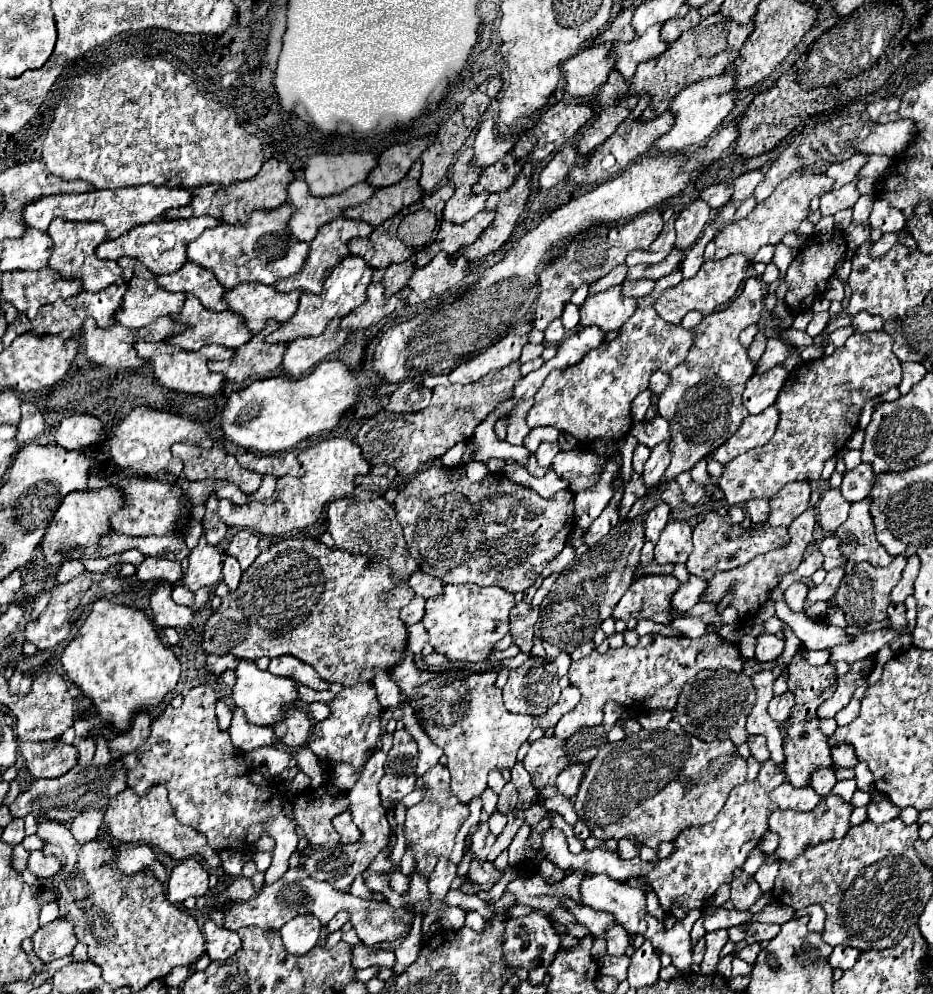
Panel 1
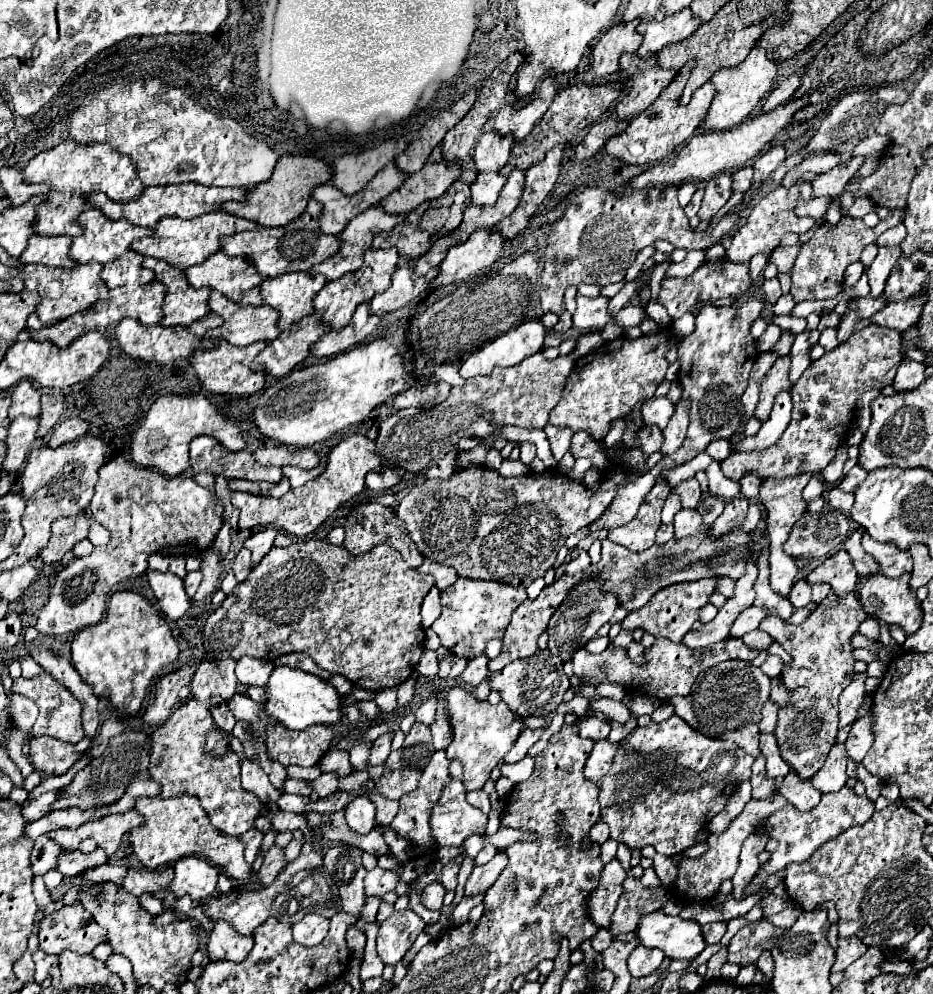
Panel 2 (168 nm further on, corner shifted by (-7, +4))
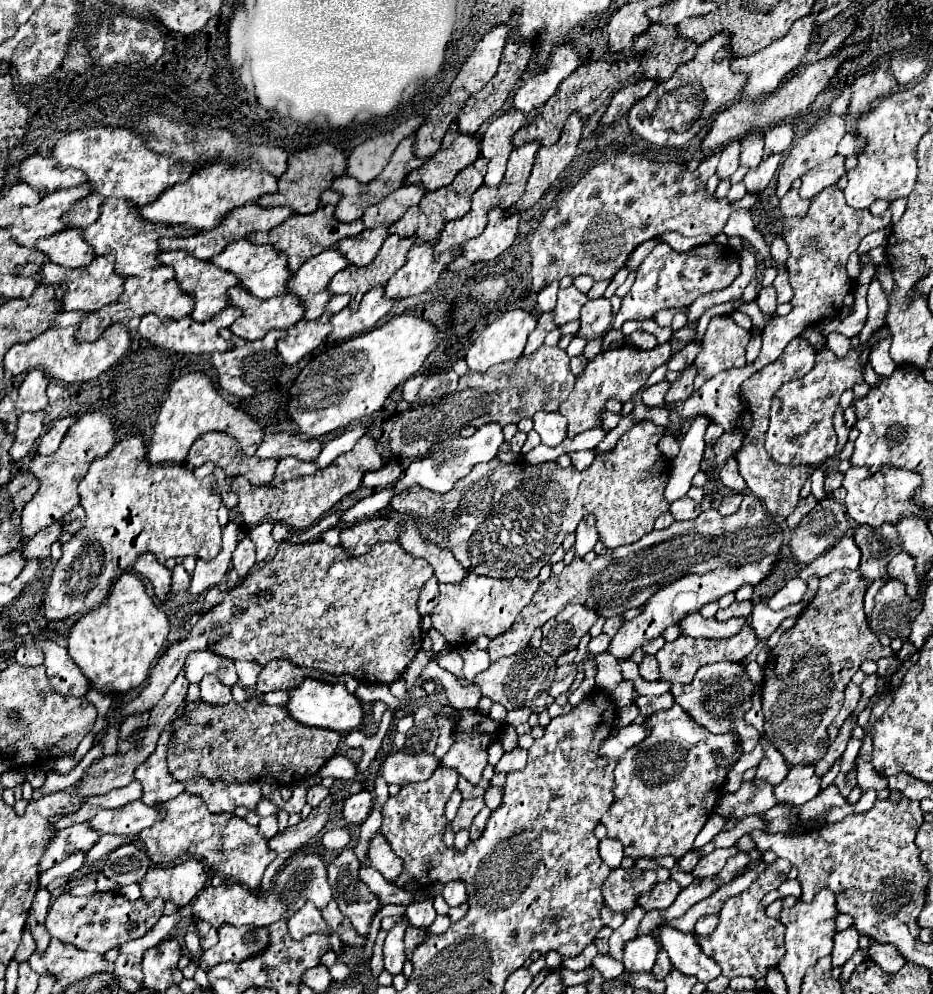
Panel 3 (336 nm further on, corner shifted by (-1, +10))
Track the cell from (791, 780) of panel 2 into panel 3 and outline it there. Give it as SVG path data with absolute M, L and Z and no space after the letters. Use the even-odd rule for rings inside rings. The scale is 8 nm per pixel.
M814 765L790 767L788 777L774 787L778 803L790 803L800 807L820 793L820 777L814 773Z

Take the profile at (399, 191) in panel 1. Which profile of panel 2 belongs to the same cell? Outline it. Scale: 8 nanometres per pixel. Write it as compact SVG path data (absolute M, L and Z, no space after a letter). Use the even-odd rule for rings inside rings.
M436 147L426 161L426 165L406 177L404 185L390 193L386 199L378 203L378 207L386 209L390 215L402 215L416 209L420 203L428 199L440 197L460 175L460 165L446 165L442 161L440 147Z

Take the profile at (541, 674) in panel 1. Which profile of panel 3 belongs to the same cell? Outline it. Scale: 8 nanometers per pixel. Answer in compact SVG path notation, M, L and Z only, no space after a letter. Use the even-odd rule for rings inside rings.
M524 647L522 651L518 651L514 655L498 659L484 673L476 675L472 681L466 681L463 677L463 659L457 650L450 651L450 655L442 657L437 663L442 669L454 673L458 677L460 685L464 685L464 687L466 685L478 685L482 695L486 695L492 701L504 705L506 711L522 709L522 707L544 707L546 699L548 699L548 689L550 689L550 685L554 681L554 673L556 673L556 661L554 661L554 657L550 657L542 649L534 649L534 647Z

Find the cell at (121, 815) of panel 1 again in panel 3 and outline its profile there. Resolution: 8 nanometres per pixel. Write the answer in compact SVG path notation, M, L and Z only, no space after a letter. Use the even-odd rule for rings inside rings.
M188 793L166 803L158 803L158 807L166 809L166 819L140 833L140 841L146 845L152 863L170 865L178 859L196 857L198 861L206 861L208 867L222 871L226 877L236 879L250 889L260 889L262 875L276 859L276 851L268 847L268 839L256 825L248 825L244 819L228 813L212 815L198 795Z

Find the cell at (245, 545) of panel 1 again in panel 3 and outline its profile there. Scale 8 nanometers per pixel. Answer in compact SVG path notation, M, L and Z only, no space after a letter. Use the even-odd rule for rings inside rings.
M266 521L266 523L260 523L260 525L252 527L248 531L248 537L256 545L256 559L258 561L264 561L266 555L268 555L268 551L270 551L270 547L274 545L274 539L272 539L272 523Z

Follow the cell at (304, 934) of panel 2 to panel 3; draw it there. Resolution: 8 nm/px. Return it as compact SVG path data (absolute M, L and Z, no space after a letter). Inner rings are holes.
M306 903L298 913L288 919L288 929L294 939L304 939L312 933L327 933L330 946L336 953L343 952L339 936L330 929L330 925L322 919L322 913L314 907L314 903Z

